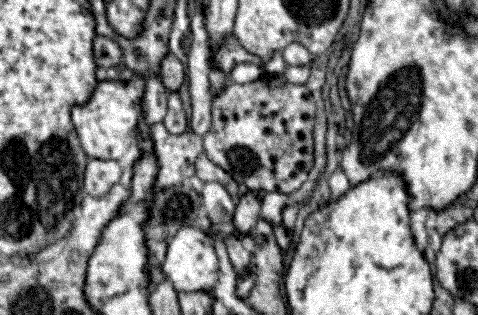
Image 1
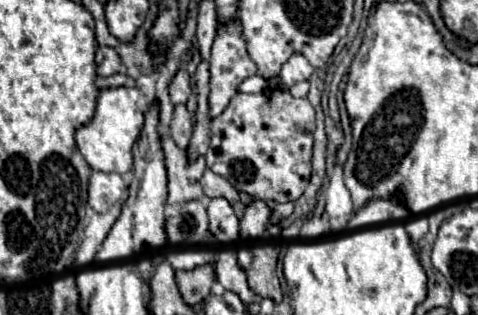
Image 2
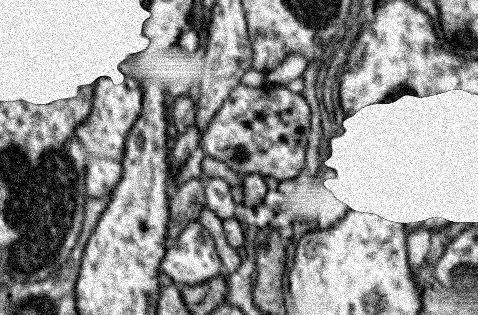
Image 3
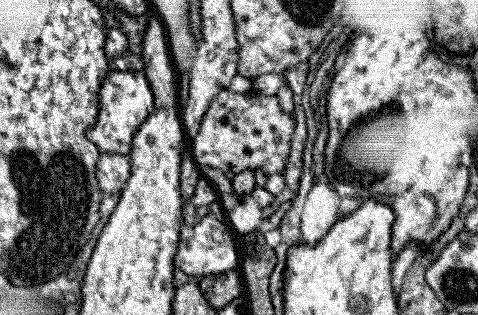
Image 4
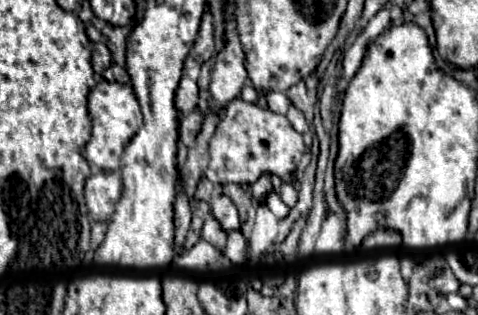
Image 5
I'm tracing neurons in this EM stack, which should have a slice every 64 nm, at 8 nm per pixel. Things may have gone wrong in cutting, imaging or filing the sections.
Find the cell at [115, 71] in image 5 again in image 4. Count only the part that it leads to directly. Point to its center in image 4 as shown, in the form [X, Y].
[127, 62]

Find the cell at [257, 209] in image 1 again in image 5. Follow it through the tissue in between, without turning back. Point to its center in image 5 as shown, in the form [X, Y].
[263, 185]

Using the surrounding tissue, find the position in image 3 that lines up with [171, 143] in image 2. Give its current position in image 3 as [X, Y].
[168, 130]

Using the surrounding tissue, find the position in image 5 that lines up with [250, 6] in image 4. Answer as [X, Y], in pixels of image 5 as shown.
[260, 12]

